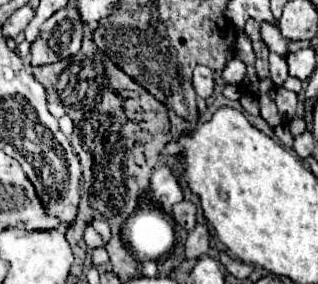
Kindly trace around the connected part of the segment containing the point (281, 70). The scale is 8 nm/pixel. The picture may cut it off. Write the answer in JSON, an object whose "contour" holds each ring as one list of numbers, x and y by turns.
{"contour":[[274,53,269,54,269,71,270,78,276,88,282,87,289,77,286,60]]}

